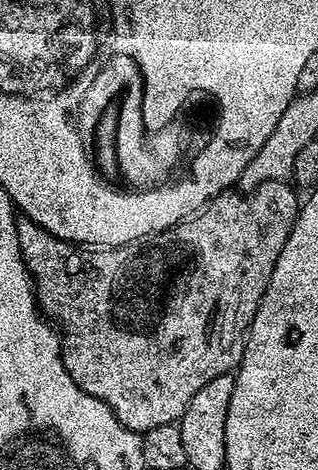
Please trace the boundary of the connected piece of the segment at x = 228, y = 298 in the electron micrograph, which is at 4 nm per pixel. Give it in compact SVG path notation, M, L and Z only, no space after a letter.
M264 181L255 184L253 188L251 193L227 191L210 198L205 206L193 215L179 221L169 231L157 234L153 238L154 245L131 243L113 247L83 247L61 241L59 237L54 237L48 231L44 231L44 227L40 227L35 221L22 219L17 222L18 246L23 259L26 260L26 269L30 272L30 279L34 283L34 296L38 302L38 308L43 314L51 313L55 317L53 320L60 330L62 342L62 362L68 375L72 375L75 383L84 391L88 391L88 395L105 403L125 429L141 435L147 433L152 427L164 427L181 422L188 403L192 403L196 391L200 391L204 383L212 383L212 379L225 373L233 374L242 362L246 333L250 330L250 324L256 315L256 307L272 279L276 259L284 243L288 243L288 235L292 231L294 219L298 216L300 208L300 197L294 194L295 186L286 181Z

